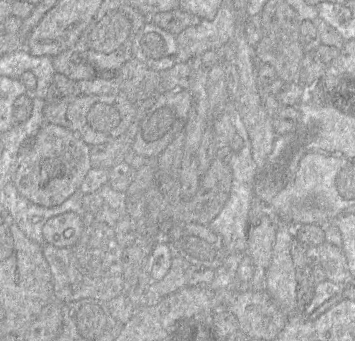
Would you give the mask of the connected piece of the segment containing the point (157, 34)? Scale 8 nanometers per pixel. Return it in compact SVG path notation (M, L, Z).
M147 21L133 43L133 58L161 72L177 62L176 35Z

